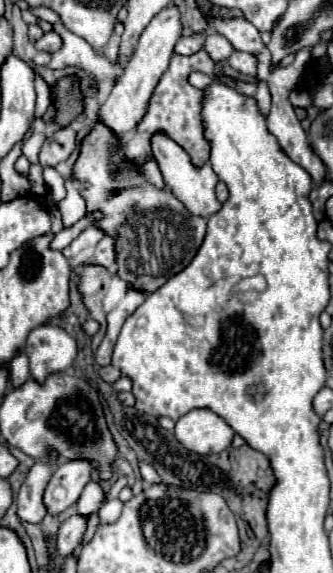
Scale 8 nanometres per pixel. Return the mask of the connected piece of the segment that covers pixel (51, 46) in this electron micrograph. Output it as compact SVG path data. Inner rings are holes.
M55 31L45 33L39 41L35 41L35 47L37 47L37 49L43 49L43 51L47 51L47 53L55 53L55 51L59 51L61 45L63 45L63 39L61 39Z

